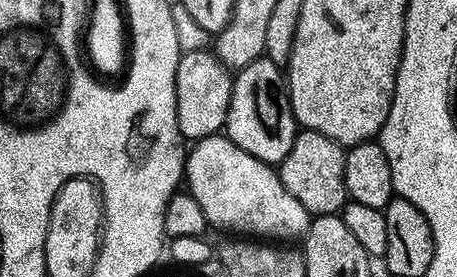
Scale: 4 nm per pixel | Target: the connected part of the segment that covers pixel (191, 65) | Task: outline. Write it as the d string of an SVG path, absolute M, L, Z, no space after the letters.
M211 49L181 53L178 68L174 72L174 96L176 97L176 123L181 139L197 140L219 135L228 115L232 95L233 75L223 66Z

